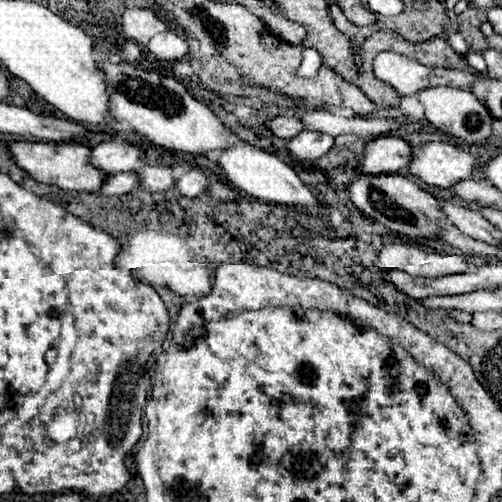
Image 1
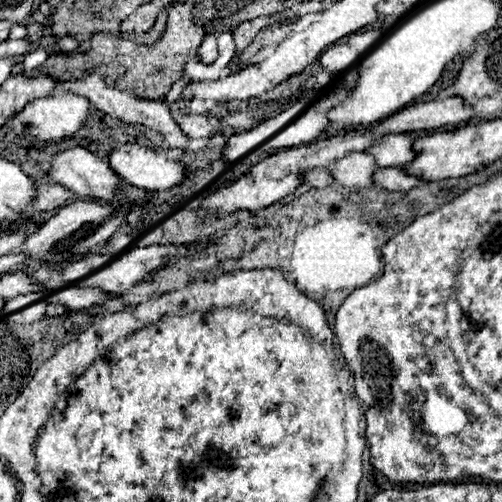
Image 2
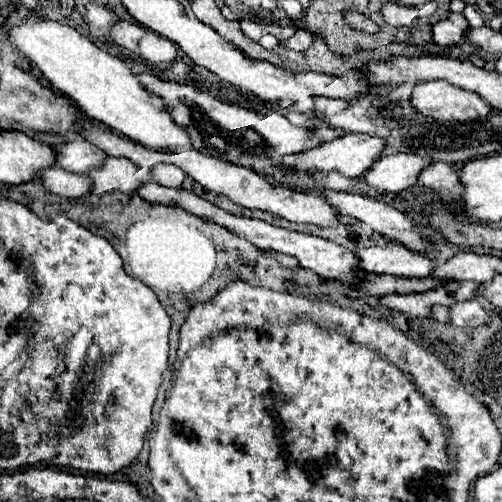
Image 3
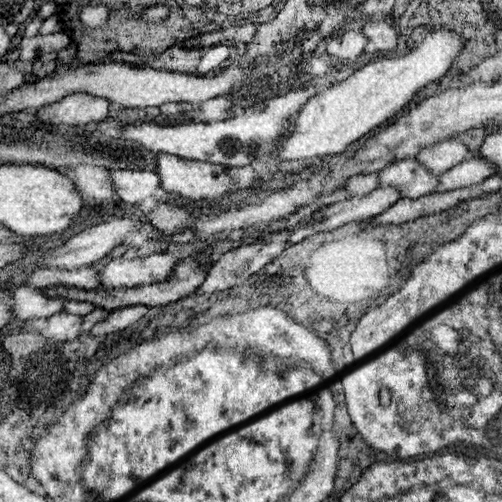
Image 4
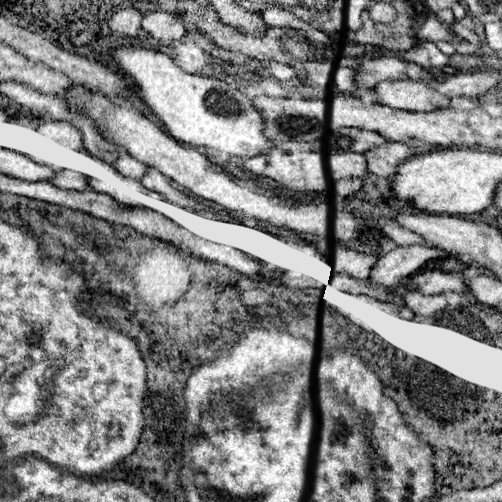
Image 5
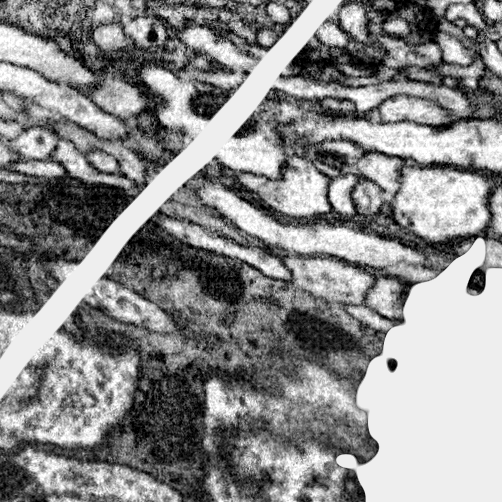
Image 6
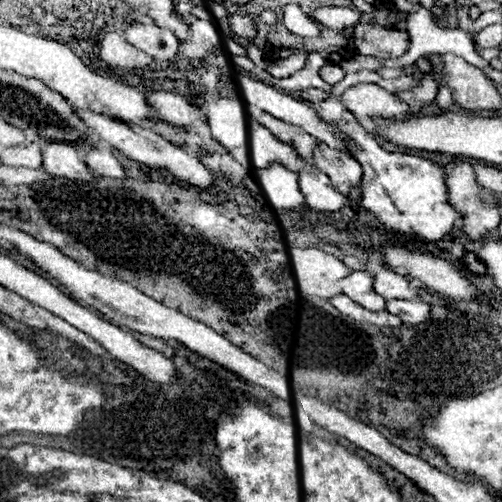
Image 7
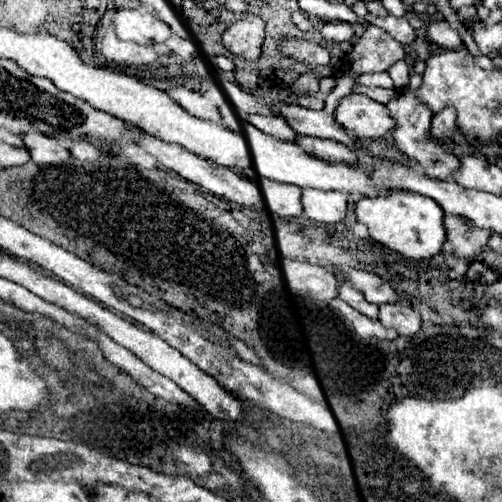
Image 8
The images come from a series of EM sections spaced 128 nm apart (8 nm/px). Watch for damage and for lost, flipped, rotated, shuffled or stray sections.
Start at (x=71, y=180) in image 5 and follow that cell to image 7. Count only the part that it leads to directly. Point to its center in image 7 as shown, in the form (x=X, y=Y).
(x=2, y=176)

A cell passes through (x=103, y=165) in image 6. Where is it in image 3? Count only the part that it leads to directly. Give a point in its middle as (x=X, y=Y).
(x=168, y=176)

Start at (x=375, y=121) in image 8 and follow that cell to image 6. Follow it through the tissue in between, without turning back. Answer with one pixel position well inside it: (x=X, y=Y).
(x=399, y=109)

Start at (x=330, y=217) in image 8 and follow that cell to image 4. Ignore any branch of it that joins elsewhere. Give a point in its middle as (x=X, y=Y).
(x=133, y=187)

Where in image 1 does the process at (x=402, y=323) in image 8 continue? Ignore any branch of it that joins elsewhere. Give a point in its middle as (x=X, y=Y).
(x=490, y=322)

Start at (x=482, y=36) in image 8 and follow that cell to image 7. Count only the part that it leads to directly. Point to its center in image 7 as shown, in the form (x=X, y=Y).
(x=491, y=37)

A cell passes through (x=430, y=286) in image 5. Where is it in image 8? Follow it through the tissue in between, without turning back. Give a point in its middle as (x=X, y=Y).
(x=376, y=290)

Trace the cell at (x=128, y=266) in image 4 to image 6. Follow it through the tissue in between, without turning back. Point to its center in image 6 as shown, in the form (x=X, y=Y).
(x=339, y=282)

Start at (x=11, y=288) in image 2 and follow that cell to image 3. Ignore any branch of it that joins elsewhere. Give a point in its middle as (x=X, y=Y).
(x=473, y=268)

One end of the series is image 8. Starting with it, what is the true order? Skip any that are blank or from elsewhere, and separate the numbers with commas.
8, 7, 6, 5, 4, 3, 2, 1

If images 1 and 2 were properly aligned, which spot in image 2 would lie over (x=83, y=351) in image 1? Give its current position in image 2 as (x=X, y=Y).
(x=425, y=348)

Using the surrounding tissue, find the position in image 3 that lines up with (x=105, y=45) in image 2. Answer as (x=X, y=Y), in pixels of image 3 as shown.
(x=406, y=36)

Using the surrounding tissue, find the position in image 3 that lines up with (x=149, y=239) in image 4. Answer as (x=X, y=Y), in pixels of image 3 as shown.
(x=362, y=230)

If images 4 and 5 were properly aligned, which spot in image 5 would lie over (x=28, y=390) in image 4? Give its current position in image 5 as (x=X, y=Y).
(x=461, y=396)

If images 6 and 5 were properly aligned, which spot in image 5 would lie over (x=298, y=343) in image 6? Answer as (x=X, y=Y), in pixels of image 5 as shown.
(x=305, y=347)

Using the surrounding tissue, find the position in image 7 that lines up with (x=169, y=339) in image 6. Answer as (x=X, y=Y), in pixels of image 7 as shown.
(x=169, y=336)

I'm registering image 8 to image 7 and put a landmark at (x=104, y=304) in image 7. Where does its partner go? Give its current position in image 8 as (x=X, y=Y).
(x=102, y=295)

